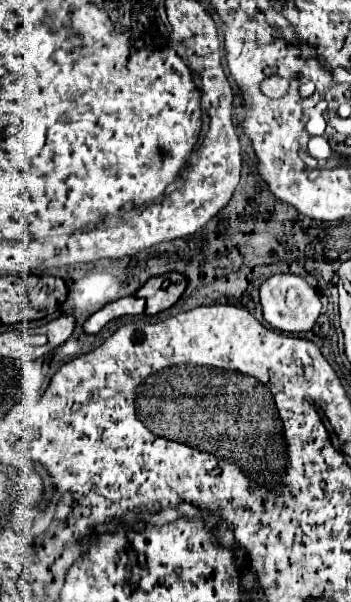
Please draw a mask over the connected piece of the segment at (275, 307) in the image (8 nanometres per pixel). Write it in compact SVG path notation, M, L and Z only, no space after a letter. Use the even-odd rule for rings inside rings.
M276 274L276 276L268 278L260 286L260 304L264 310L264 320L272 328L276 328L280 332L290 332L294 336L312 330L312 326L316 324L320 310L322 310L316 290L312 290L312 286L308 286L300 276L294 276L294 274Z

